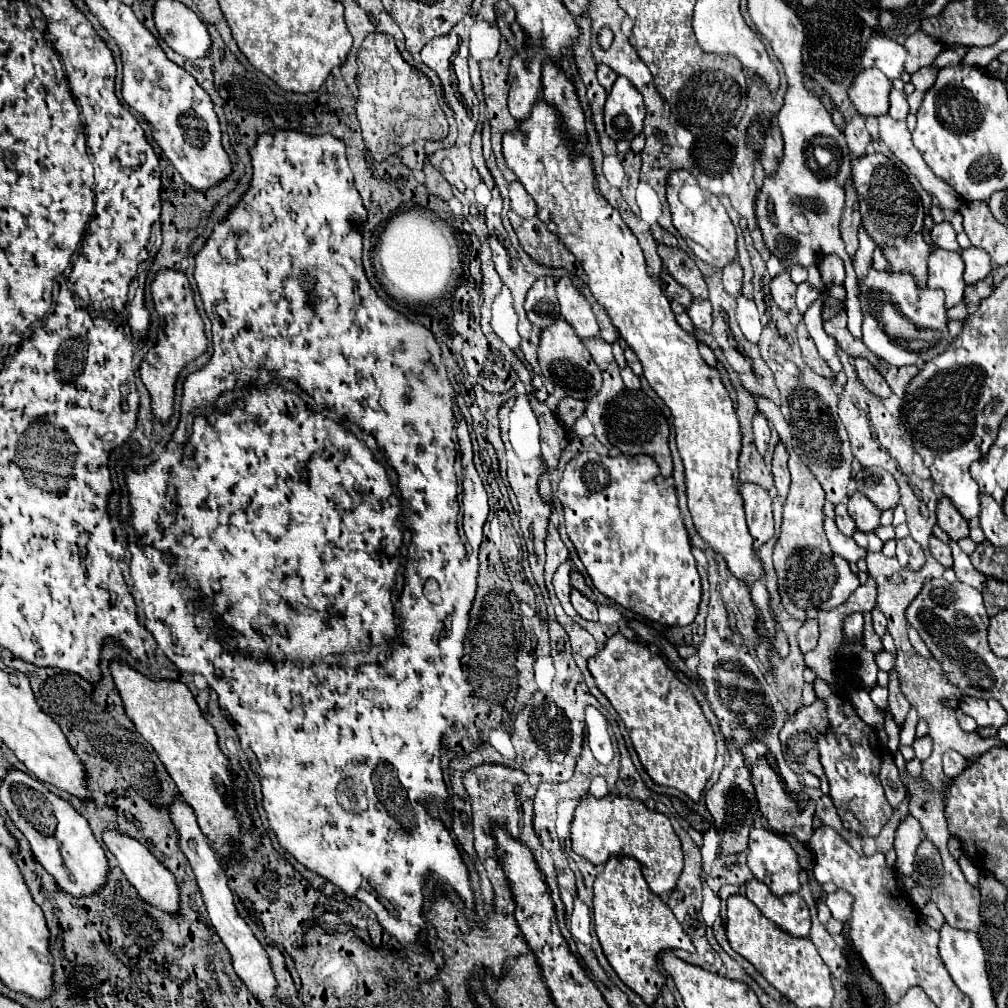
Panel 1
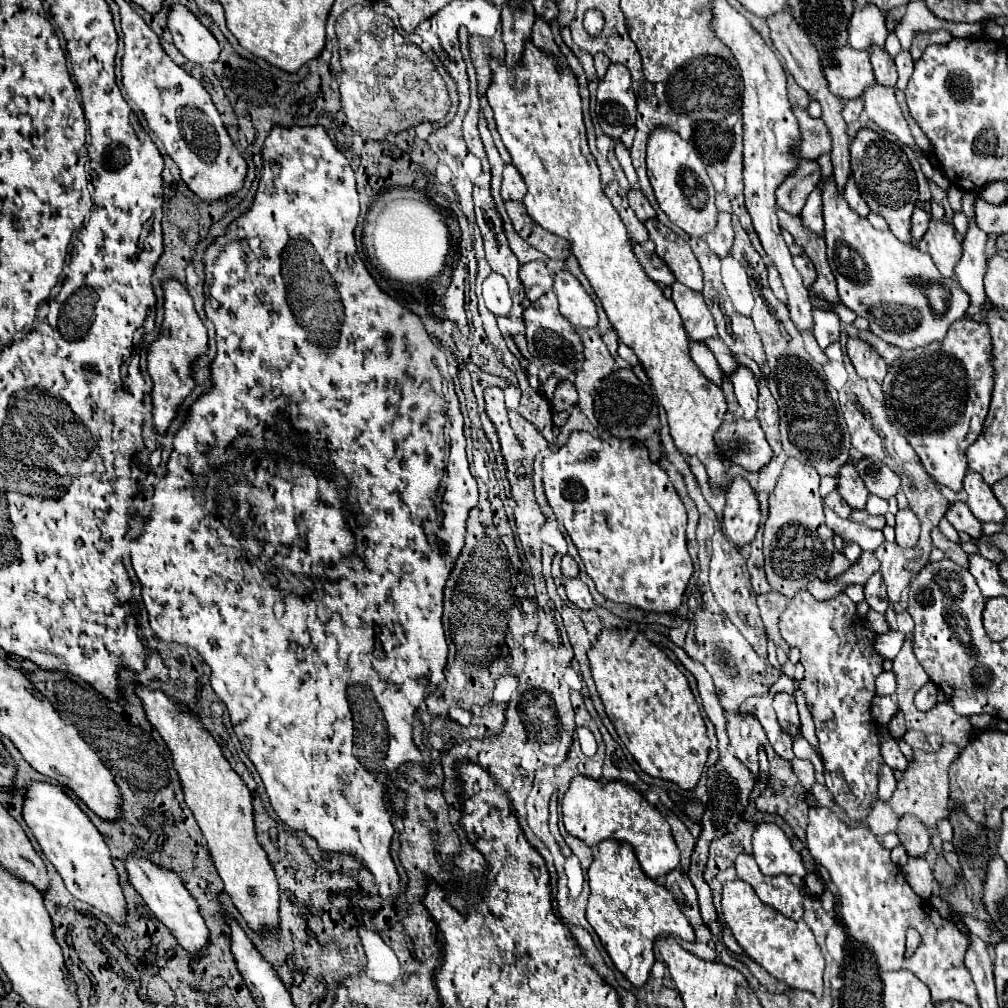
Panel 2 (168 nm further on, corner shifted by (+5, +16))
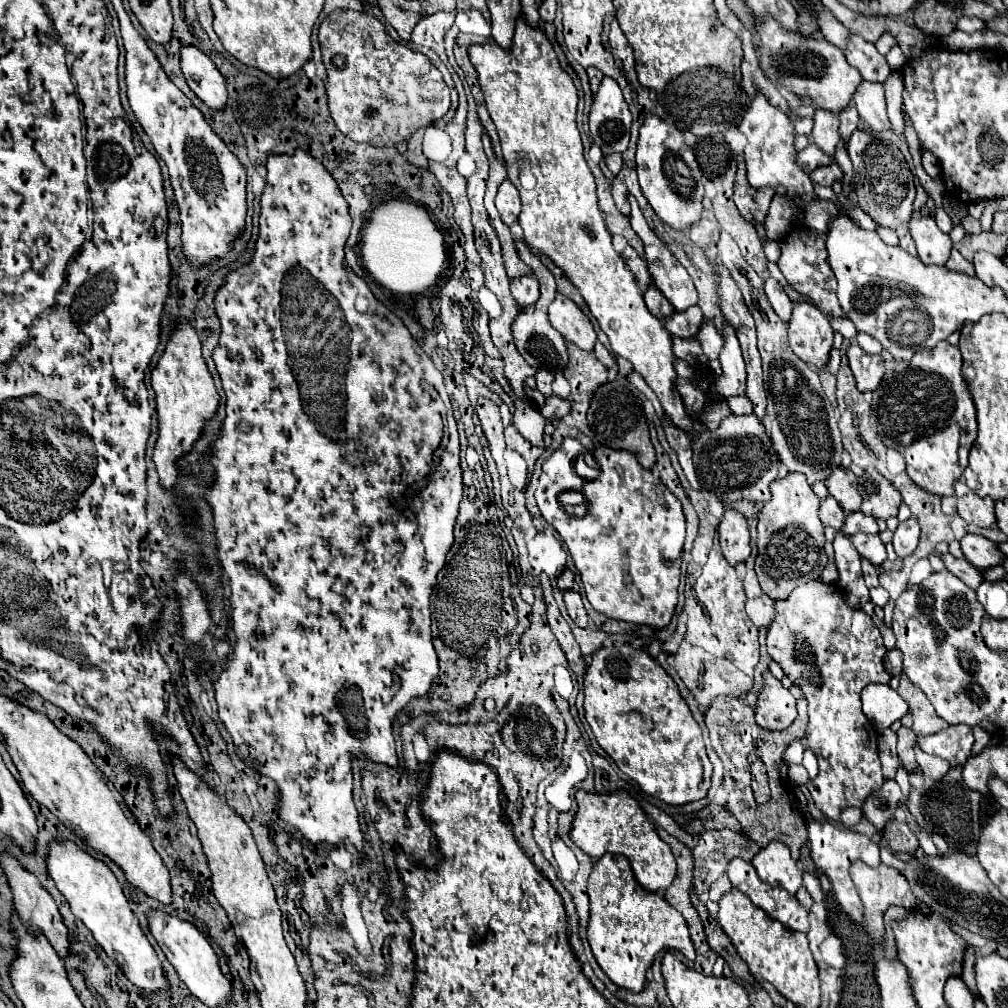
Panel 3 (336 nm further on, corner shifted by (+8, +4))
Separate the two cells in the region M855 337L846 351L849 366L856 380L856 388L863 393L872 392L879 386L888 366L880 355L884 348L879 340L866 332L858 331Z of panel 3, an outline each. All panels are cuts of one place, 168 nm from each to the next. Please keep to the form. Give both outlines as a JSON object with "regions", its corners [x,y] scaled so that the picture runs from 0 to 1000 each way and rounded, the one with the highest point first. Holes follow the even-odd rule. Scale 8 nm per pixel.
{"regions":[[[[851,328],[850,333],[848,334],[848,339],[852,341],[852,343],[854,343],[854,345],[856,345],[856,347],[858,347],[860,351],[864,351],[867,353],[873,352],[873,350],[876,349],[875,347],[877,345],[876,342],[872,339],[872,337],[866,335],[866,333],[864,332],[861,332],[859,329]]],[[[848,337],[845,338],[839,351],[849,377],[849,385],[856,390],[868,387],[881,363],[877,355],[874,352],[860,351]]]]}

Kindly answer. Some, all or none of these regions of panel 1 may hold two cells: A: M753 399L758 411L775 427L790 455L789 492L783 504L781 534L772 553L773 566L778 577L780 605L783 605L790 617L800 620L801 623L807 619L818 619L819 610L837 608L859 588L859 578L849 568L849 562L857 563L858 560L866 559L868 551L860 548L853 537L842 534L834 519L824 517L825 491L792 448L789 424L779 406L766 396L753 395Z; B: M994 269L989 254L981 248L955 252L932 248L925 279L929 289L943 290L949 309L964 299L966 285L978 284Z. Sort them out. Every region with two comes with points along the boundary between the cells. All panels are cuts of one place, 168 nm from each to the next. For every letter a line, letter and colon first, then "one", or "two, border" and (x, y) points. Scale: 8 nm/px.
A: two, border (824, 517), (823, 529), (830, 548), (848, 563)
B: two, border (960, 251), (964, 264), (962, 279), (966, 284)

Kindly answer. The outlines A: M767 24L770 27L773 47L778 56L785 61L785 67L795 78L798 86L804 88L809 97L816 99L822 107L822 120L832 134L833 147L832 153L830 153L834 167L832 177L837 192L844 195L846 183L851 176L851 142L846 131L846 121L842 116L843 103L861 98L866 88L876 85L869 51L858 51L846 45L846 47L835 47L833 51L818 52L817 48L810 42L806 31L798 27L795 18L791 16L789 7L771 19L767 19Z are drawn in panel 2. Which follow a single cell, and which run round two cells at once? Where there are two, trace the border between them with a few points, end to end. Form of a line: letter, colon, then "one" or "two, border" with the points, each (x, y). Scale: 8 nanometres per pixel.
A: two, border (820, 52), (818, 55), (827, 84), (836, 95), (844, 100)

